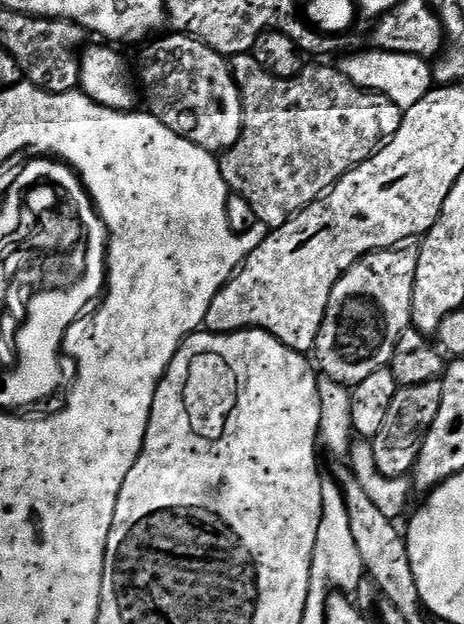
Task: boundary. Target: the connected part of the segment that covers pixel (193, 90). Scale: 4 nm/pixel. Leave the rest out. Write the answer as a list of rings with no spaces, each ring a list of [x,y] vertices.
[[[175,31],[169,34],[169,37],[161,36],[156,39],[161,41],[153,40],[143,46],[145,49],[140,57],[140,69],[138,65],[138,85],[142,90],[143,104],[145,101],[148,104],[145,105],[147,112],[166,127],[170,127],[174,135],[182,135],[182,139],[190,139],[190,143],[202,147],[207,153],[219,155],[225,149],[234,147],[234,143],[238,143],[244,126],[242,99],[236,80],[232,78],[229,62],[222,54],[202,44],[197,37],[189,37],[186,33]]]

